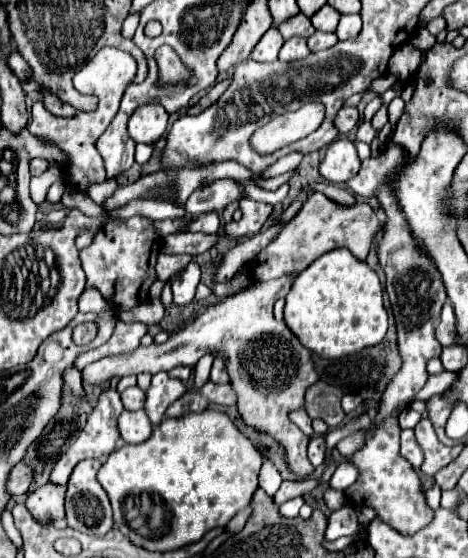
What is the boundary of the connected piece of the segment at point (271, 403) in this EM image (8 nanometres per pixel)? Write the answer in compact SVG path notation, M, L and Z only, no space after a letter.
M281 276L263 284L253 284L243 294L235 298L223 298L221 302L209 306L193 322L189 322L179 332L171 334L165 344L151 344L147 348L137 348L129 354L101 358L83 370L83 378L89 384L103 384L113 376L127 374L157 374L161 370L171 370L175 366L193 368L197 360L205 354L217 354L225 360L229 372L229 382L237 394L237 412L241 420L271 436L285 452L285 462L297 476L313 474L313 466L307 460L309 438L289 420L291 410L303 408L303 396L309 386L319 380L313 364L313 354L307 350L283 322L273 318L273 304L287 296L291 290L291 278Z

